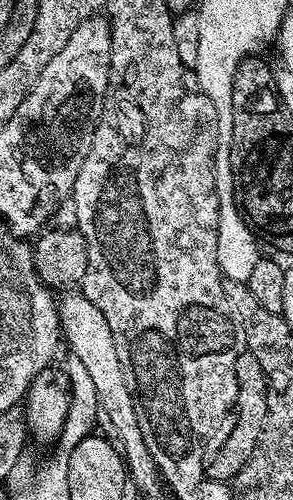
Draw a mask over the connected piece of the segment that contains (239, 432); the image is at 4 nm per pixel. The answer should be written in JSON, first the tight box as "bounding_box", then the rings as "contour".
{"bounding_box":[206,350,268,481],"contour":[[[247,350],[241,352],[238,362],[234,366],[234,374],[238,386],[234,405],[236,421],[233,422],[228,437],[221,442],[220,449],[213,456],[211,453],[210,459],[207,461],[206,476],[209,480],[235,481],[242,466],[246,466],[246,462],[250,462],[268,423],[268,379],[258,358],[254,358],[254,354]]]}

